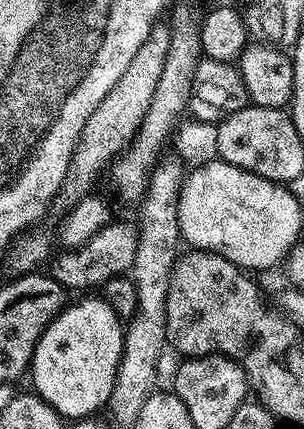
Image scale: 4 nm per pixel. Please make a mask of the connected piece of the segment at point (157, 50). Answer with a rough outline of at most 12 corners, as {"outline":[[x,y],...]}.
{"outline":[[155,23],[88,117],[65,194],[83,196],[152,105],[171,24]]}

